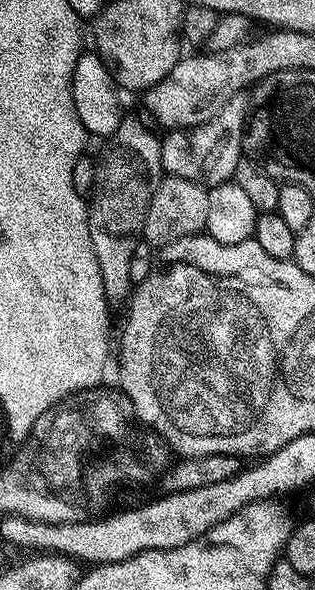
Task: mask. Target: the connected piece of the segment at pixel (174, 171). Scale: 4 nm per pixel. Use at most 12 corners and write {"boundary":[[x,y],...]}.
{"boundary":[[247,97],[161,137],[170,177],[226,184],[243,160]]}

